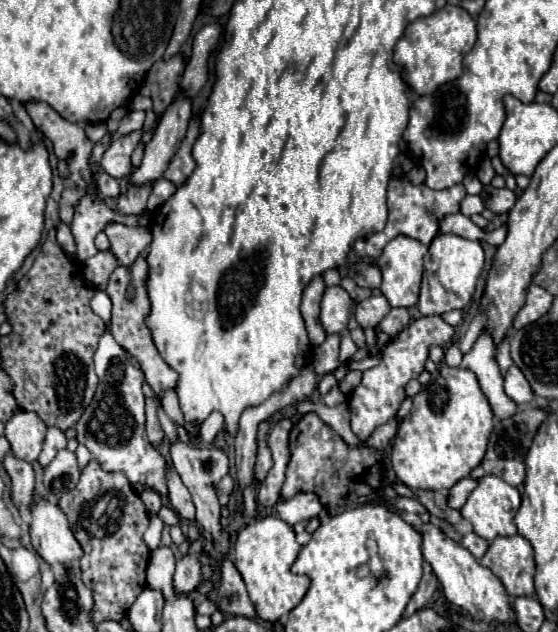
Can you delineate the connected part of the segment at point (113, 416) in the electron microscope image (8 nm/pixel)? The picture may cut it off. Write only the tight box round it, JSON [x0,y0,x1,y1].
[74,332,168,498]

